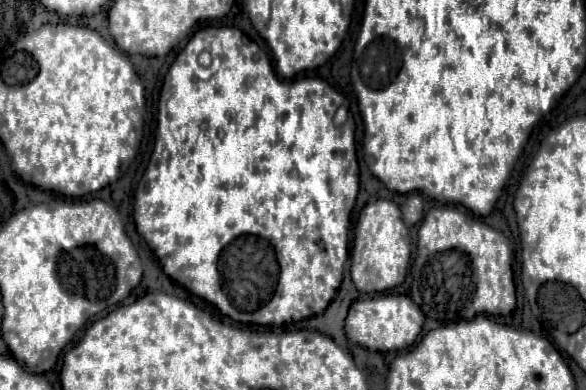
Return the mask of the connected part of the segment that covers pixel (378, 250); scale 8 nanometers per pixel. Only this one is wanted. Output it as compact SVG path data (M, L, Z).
M378 199L373 204L367 204L359 214L351 252L351 278L355 288L359 292L385 292L399 286L405 280L409 260L409 230L403 224L399 206L387 199Z

